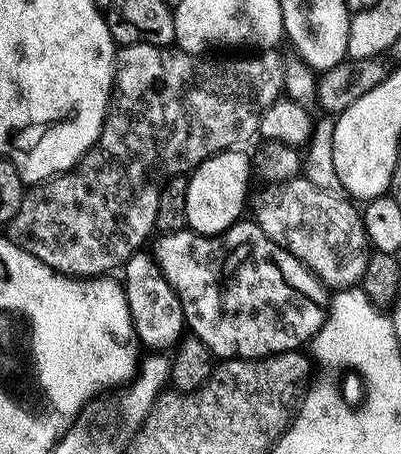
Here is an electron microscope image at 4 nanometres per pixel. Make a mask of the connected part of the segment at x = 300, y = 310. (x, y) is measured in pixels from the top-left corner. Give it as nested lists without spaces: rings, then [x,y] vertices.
[[[241,219],[235,225],[230,226],[227,231],[218,233],[214,237],[205,237],[202,233],[193,233],[191,229],[185,227],[185,229],[177,233],[160,233],[155,238],[155,241],[154,256],[160,264],[161,271],[166,275],[166,279],[180,296],[187,328],[191,332],[192,329],[196,332],[193,334],[211,351],[213,358],[254,361],[257,357],[273,357],[275,353],[291,353],[307,346],[328,318],[330,306],[330,290],[328,286],[316,274],[311,273],[288,248],[270,240],[262,231],[262,227],[256,224],[255,220]]]

